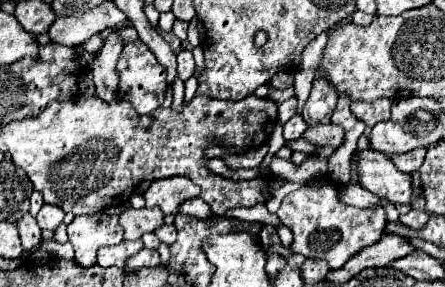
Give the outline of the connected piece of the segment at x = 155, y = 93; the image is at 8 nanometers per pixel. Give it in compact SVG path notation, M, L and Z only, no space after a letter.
M134 40L124 46L117 63L119 71L119 85L117 96L121 100L130 102L138 114L150 114L164 102L166 94L166 74L164 68L156 62L156 56L144 46L144 42Z

